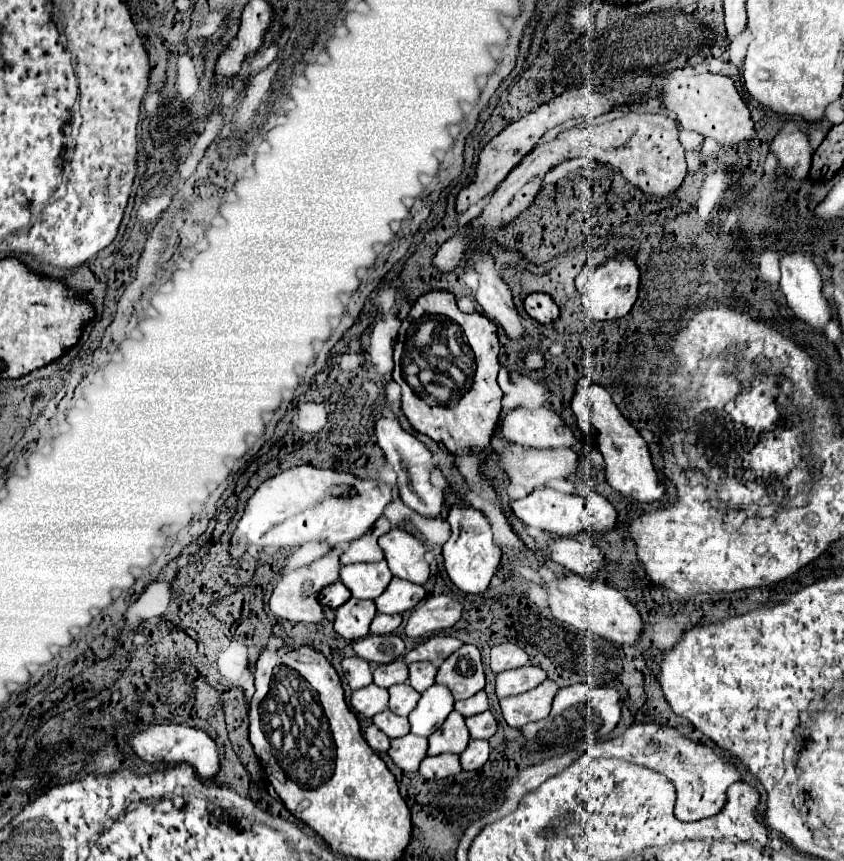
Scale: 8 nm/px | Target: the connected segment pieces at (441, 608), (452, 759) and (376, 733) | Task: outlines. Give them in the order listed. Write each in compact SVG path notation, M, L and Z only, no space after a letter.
M448 595L430 597L412 611L406 623L406 635L422 637L426 633L448 629L460 619L460 615L462 615L462 605L456 599Z
M450 753L426 757L426 759L422 759L420 769L418 769L418 773L422 773L422 777L426 777L426 779L444 779L450 775L458 775L460 771L462 771L462 767L460 767L458 755L450 755Z
M370 725L370 727L366 729L366 741L368 741L368 745L370 745L376 753L388 751L388 747L390 747L390 739L388 739L376 725Z

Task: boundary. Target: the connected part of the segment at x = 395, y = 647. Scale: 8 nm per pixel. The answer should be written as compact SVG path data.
M366 635L354 643L358 657L374 663L390 663L404 655L404 641L398 635Z

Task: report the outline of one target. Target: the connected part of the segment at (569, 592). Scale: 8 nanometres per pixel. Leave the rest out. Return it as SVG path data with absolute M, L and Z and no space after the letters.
M578 575L558 577L556 583L546 583L548 601L554 617L572 625L578 631L588 631L618 645L636 645L642 635L642 615L640 611L618 591L600 581L586 581Z

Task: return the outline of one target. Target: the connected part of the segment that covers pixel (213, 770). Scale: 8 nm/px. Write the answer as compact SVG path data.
M146 725L140 729L138 735L130 737L130 745L146 763L166 763L166 765L188 763L204 781L214 781L220 771L218 747L214 739L200 729L192 729L184 725Z

